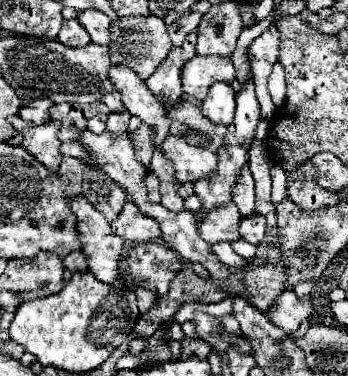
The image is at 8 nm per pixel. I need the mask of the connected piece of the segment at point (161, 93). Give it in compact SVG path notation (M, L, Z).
M193 31L181 47L173 47L157 71L145 79L147 89L163 103L163 107L171 109L173 103L181 99L181 67L185 61L195 57L195 41L197 31Z

